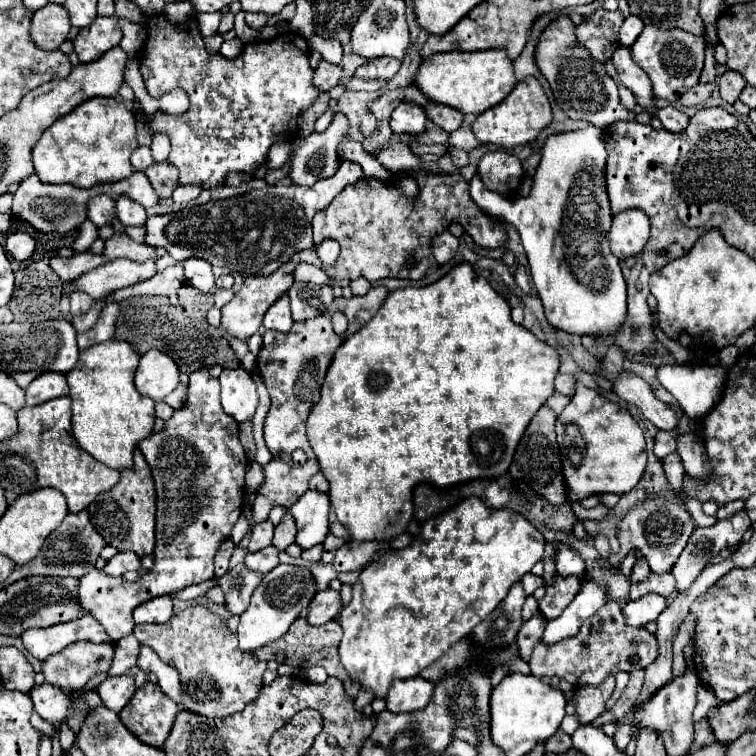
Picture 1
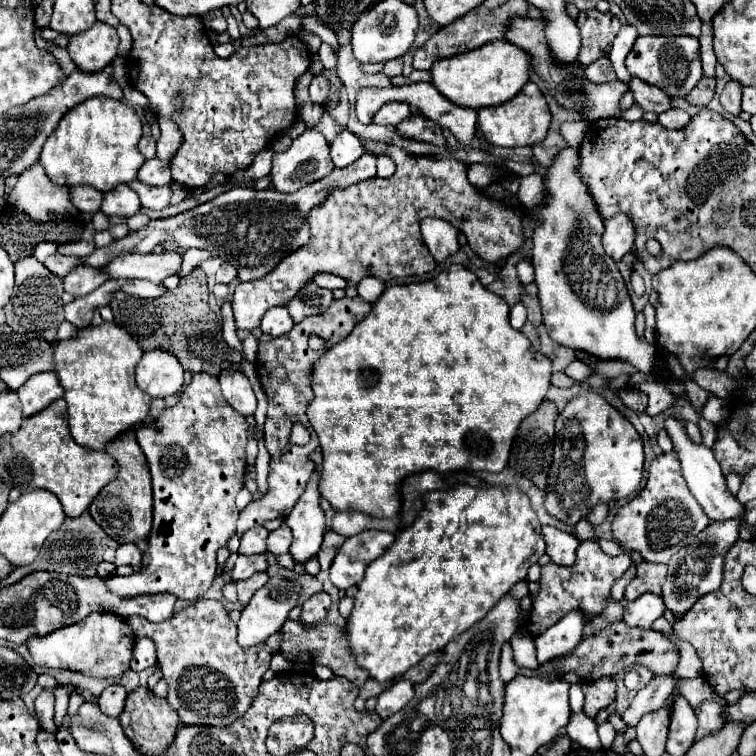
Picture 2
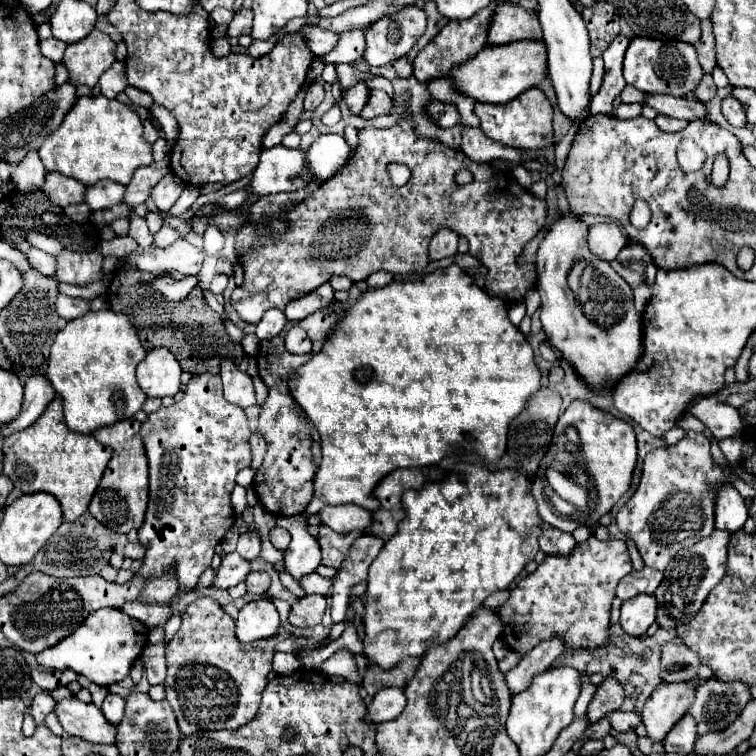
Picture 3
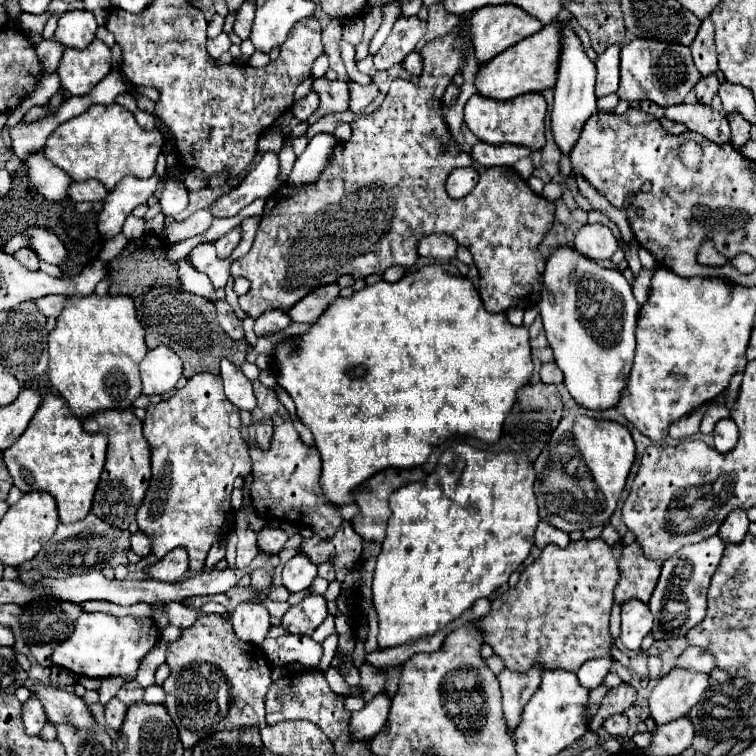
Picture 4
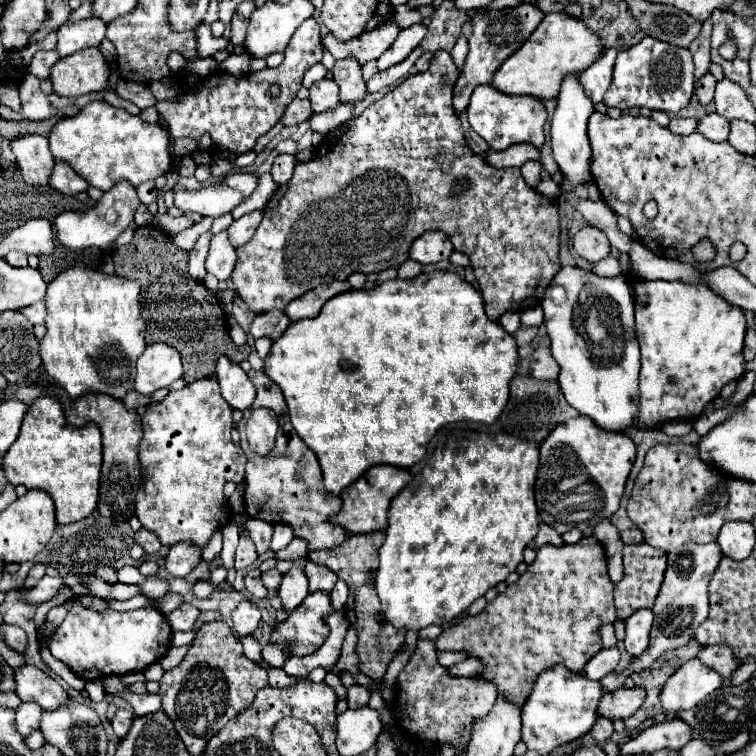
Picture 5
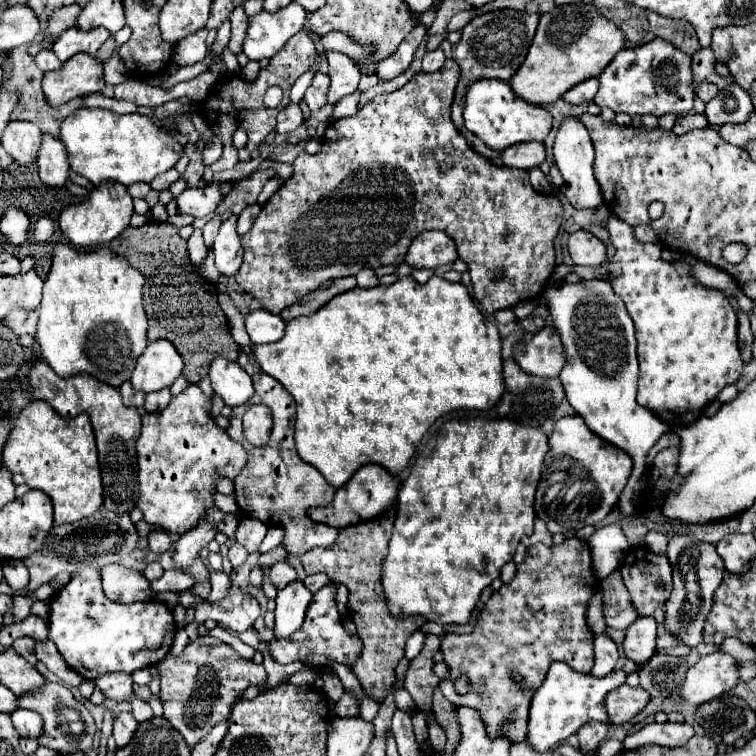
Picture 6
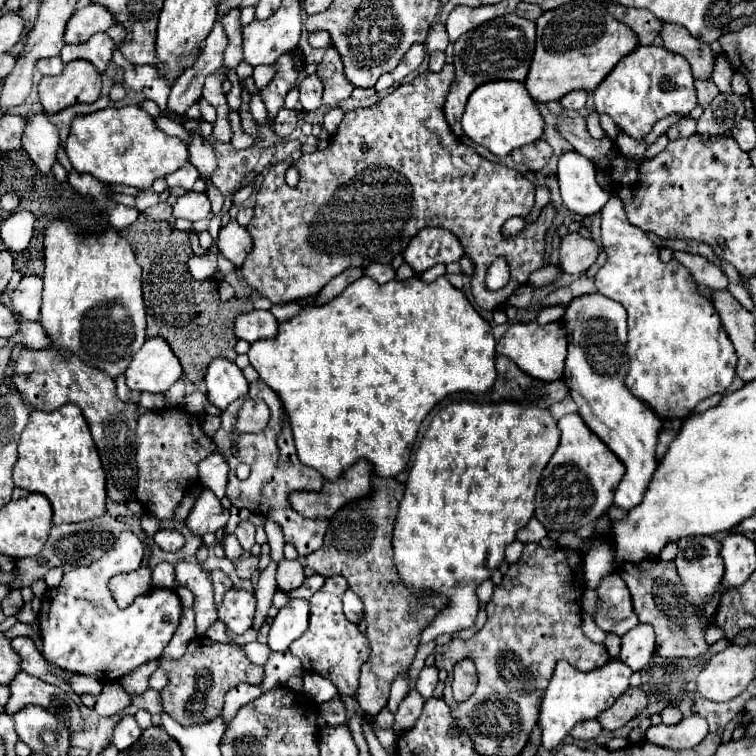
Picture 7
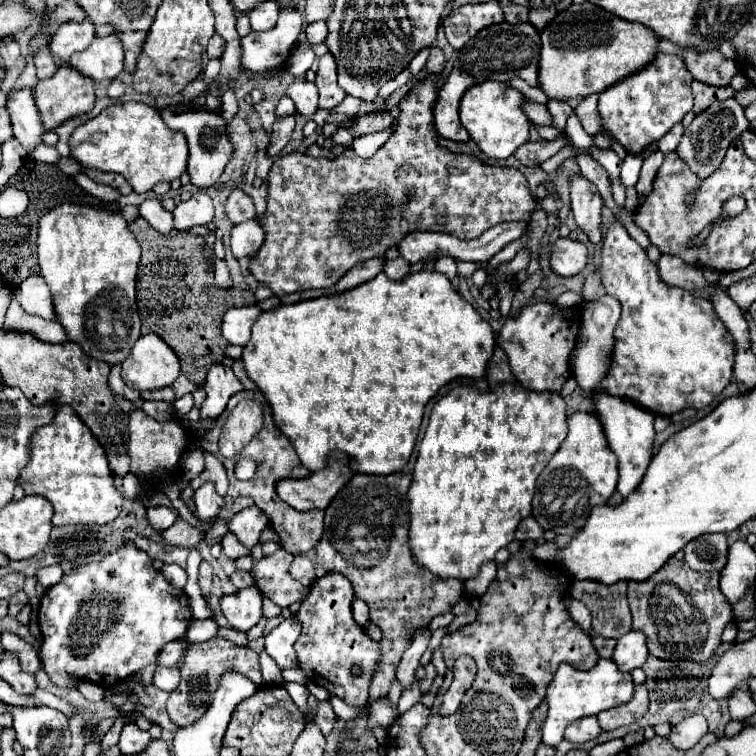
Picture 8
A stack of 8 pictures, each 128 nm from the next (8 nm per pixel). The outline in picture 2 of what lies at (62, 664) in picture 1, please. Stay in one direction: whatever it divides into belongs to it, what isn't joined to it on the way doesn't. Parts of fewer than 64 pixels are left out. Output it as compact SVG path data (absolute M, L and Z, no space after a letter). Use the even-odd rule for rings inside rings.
M58 686L58 688L54 690L54 696L56 696L54 724L56 724L56 728L60 728L60 726L62 726L62 720L64 720L64 716L66 716L66 708L68 708L68 692L66 692L62 686Z

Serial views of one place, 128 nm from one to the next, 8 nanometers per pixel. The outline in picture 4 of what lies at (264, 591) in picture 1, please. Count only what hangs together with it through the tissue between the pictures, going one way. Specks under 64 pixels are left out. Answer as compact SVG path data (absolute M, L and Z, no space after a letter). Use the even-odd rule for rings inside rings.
M242 602L232 614L234 632L242 642L262 644L270 630L268 610L260 602Z

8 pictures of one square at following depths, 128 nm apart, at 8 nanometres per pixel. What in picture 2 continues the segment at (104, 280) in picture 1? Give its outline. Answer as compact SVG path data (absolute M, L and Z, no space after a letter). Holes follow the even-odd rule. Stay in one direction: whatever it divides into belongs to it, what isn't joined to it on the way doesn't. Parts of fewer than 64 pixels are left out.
M148 252L148 254L120 254L104 270L112 278L142 278L150 282L162 282L164 278L178 274L182 268L182 252Z

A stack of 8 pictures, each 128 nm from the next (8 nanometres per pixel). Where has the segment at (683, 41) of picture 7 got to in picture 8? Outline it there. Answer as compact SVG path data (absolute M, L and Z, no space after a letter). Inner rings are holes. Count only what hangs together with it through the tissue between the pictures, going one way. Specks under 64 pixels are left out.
M684 50L684 62L690 74L708 86L726 88L730 86L730 80L738 72L736 62L724 58L718 50L704 52L702 56L692 50Z

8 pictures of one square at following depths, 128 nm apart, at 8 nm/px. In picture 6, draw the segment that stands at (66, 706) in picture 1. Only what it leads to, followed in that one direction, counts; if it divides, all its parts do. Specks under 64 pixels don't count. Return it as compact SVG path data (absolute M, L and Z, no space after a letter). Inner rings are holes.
M16 710L12 714L12 724L18 730L18 734L24 738L40 738L40 734L44 732L40 714L32 710Z

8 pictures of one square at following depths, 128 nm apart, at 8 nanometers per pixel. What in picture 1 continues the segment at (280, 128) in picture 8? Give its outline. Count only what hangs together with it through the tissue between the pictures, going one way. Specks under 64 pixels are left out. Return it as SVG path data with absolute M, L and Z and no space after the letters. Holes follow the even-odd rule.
M322 60L318 64L318 68L314 70L314 86L320 90L320 92L330 92L338 80L342 76L342 68L336 66L336 64L328 64L326 60Z

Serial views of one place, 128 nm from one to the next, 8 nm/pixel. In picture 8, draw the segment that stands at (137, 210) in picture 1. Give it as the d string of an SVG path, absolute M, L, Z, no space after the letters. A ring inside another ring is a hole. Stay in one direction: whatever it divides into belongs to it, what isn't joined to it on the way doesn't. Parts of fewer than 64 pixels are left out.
M24 86L20 90L14 90L6 98L6 110L10 114L14 138L26 148L32 150L40 144L40 134L44 132L38 108L34 104L32 88Z

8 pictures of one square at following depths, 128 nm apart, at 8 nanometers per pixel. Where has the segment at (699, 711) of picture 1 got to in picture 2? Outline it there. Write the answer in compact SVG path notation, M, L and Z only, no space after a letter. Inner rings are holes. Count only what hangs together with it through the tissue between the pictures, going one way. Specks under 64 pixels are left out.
M678 680L678 692L692 704L694 709L702 704L702 700L712 698L714 690L708 686L706 680Z

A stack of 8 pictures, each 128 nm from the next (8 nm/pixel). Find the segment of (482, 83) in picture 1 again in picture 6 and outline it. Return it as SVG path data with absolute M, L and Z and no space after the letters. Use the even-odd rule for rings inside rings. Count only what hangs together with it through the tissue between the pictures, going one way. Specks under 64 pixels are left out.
M580 2L580 4L556 6L548 14L540 16L540 24L538 24L538 30L536 30L534 42L528 50L526 62L512 76L510 84L520 98L524 98L532 104L542 106L542 104L556 102L558 98L562 98L564 92L568 92L572 86L576 86L576 82L584 82L592 76L600 76L602 70L612 62L612 58L624 48L624 42L626 42L626 38L624 38L622 30L614 22L608 22L600 12L596 12L594 4Z

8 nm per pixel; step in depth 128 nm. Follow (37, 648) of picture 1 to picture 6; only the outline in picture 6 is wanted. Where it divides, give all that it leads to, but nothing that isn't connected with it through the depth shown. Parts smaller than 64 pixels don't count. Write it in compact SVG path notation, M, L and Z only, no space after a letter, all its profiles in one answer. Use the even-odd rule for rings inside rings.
M86 566L78 572L72 572L70 582L50 598L48 640L56 644L66 664L86 680L96 680L98 676L110 674L110 672L132 674L134 670L156 666L170 652L172 640L176 634L172 608L160 600L146 600L146 602L136 602L136 604L114 604L104 596L100 580L102 580L100 568L94 568L94 566Z

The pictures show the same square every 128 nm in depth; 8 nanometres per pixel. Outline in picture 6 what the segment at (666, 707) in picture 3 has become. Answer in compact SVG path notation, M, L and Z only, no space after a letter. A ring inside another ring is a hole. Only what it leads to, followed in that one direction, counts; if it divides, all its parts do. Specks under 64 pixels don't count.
M718 650L700 658L698 664L688 670L682 686L682 698L692 704L704 704L732 690L736 682L736 660L730 654Z

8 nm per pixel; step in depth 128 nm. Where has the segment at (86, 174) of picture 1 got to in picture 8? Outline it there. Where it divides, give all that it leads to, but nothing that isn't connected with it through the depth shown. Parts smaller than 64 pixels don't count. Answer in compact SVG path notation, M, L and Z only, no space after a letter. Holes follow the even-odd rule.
M124 102L104 108L96 118L78 126L70 136L70 156L102 172L122 174L134 192L152 190L158 182L172 182L186 172L188 146L184 134L168 128L160 112L142 102Z

